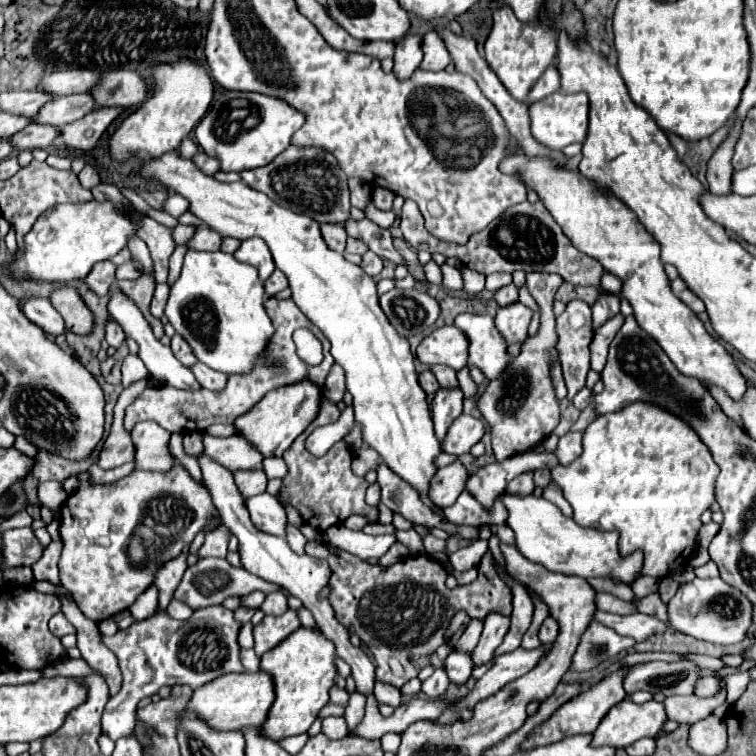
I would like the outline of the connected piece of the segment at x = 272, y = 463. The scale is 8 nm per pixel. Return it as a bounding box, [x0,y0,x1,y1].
[262,458,286,478]

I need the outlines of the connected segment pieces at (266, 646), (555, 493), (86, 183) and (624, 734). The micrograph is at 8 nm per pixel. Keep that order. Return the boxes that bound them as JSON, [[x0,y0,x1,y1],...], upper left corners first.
[[254,610,302,656],[544,482,572,516],[78,164,100,190],[590,698,666,748]]

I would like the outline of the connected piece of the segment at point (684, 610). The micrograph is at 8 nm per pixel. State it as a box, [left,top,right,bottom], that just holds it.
[668,578,752,644]

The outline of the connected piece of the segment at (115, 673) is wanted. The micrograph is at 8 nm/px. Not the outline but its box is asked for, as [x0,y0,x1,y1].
[62,598,122,694]

